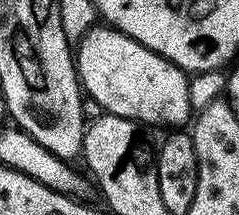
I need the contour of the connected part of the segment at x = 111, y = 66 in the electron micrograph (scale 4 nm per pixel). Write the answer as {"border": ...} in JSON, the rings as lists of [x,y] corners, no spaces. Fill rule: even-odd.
{"border":[[[92,26],[77,44],[77,71],[84,93],[99,103],[104,113],[112,116],[136,119],[144,126],[152,126],[151,124],[186,125],[193,116],[188,73],[178,68],[173,62],[169,62],[165,57],[158,56],[153,50],[141,46],[124,32],[119,32],[110,26],[99,27]]]}

